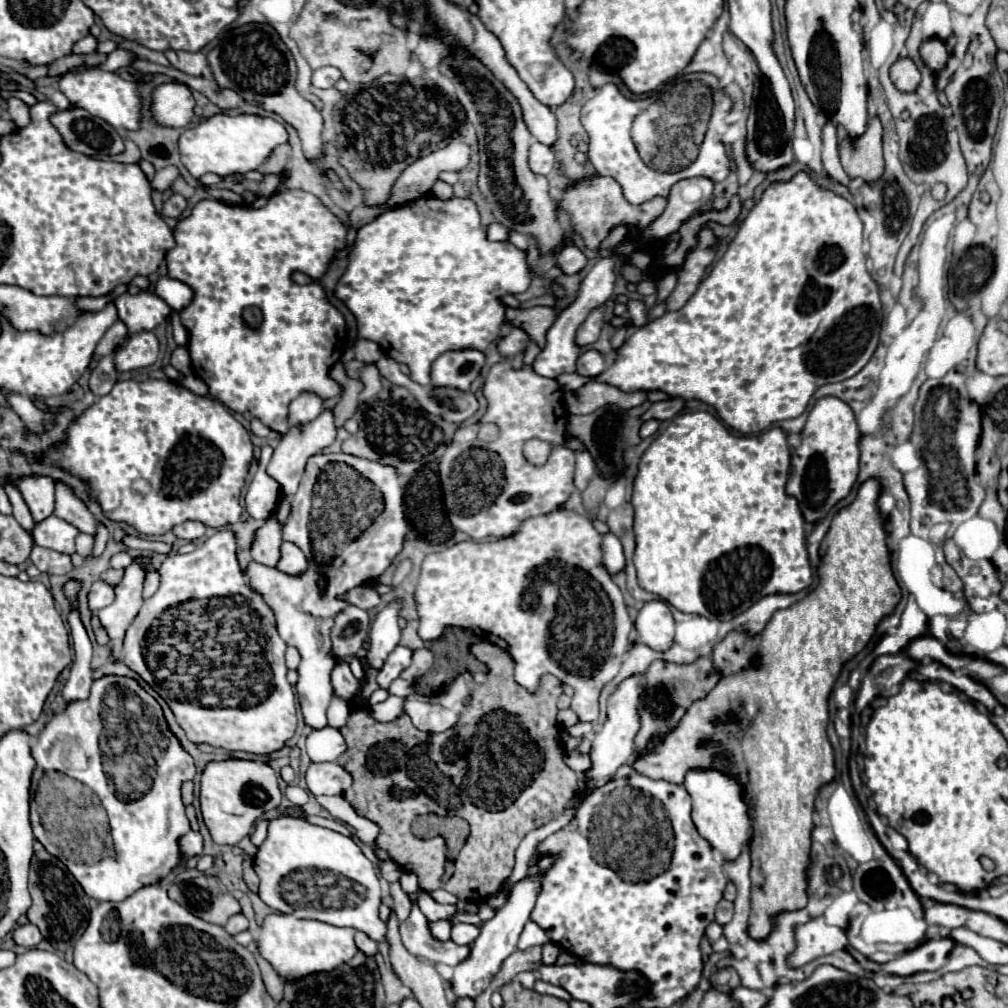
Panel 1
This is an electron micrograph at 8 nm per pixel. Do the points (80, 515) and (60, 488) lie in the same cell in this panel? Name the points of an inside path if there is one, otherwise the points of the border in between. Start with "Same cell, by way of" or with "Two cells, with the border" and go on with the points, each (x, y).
Same cell, by way of (71, 502)

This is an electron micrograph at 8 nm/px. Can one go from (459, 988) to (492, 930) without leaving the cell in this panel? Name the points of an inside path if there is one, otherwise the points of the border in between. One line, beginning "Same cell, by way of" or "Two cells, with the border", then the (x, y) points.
Same cell, by way of (478, 959)

